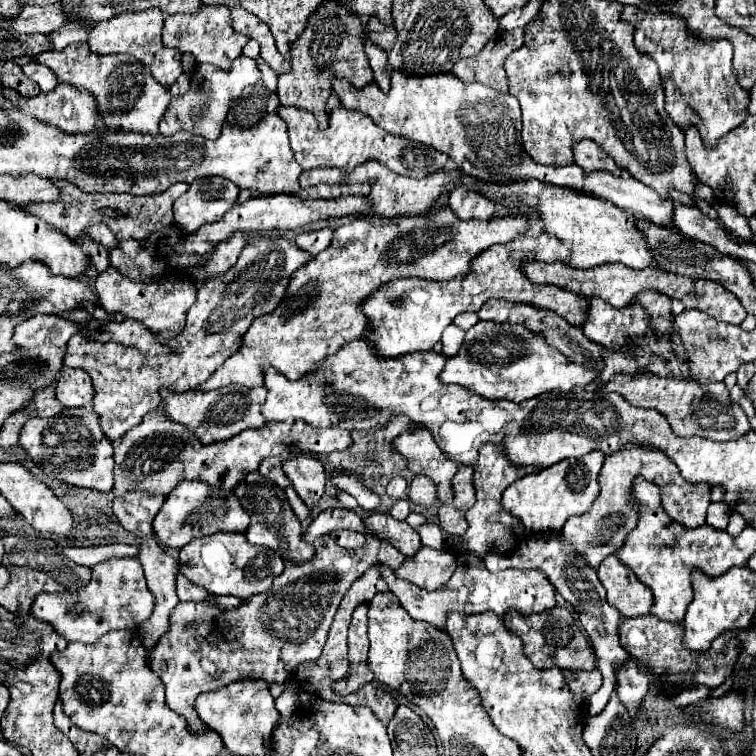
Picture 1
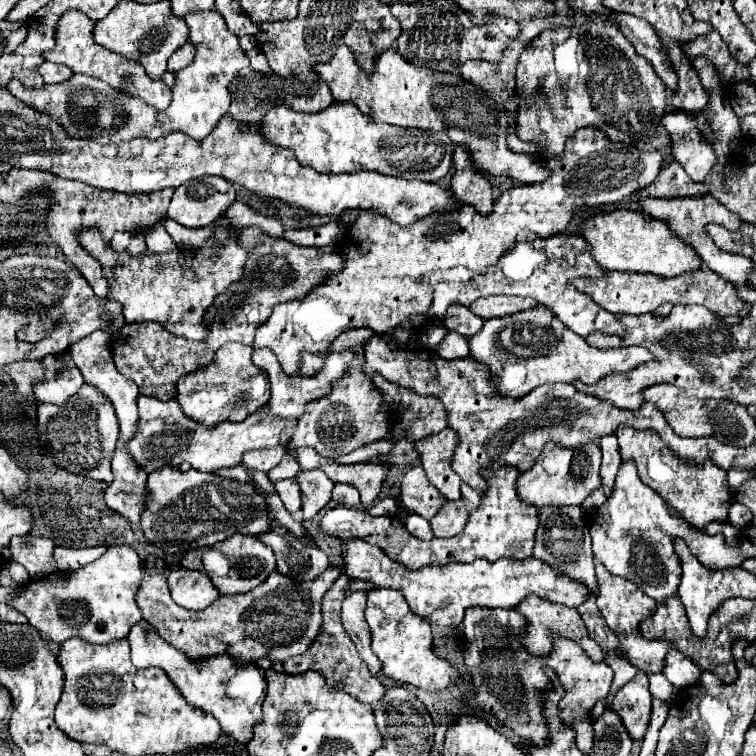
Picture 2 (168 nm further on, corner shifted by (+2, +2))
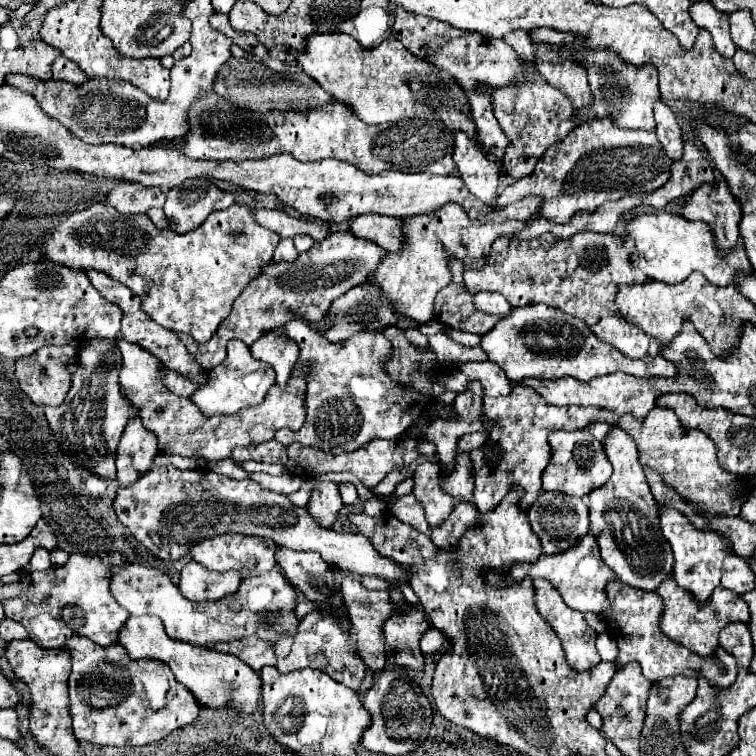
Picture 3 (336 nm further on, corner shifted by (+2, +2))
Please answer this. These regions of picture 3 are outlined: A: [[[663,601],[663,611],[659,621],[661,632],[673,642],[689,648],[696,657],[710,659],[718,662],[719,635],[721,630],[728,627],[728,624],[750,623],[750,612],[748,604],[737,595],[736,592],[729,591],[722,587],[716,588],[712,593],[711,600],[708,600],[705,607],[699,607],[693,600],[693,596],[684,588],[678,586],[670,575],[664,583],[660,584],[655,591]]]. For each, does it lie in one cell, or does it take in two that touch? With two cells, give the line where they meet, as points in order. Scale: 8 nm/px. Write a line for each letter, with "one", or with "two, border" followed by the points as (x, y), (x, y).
A: one

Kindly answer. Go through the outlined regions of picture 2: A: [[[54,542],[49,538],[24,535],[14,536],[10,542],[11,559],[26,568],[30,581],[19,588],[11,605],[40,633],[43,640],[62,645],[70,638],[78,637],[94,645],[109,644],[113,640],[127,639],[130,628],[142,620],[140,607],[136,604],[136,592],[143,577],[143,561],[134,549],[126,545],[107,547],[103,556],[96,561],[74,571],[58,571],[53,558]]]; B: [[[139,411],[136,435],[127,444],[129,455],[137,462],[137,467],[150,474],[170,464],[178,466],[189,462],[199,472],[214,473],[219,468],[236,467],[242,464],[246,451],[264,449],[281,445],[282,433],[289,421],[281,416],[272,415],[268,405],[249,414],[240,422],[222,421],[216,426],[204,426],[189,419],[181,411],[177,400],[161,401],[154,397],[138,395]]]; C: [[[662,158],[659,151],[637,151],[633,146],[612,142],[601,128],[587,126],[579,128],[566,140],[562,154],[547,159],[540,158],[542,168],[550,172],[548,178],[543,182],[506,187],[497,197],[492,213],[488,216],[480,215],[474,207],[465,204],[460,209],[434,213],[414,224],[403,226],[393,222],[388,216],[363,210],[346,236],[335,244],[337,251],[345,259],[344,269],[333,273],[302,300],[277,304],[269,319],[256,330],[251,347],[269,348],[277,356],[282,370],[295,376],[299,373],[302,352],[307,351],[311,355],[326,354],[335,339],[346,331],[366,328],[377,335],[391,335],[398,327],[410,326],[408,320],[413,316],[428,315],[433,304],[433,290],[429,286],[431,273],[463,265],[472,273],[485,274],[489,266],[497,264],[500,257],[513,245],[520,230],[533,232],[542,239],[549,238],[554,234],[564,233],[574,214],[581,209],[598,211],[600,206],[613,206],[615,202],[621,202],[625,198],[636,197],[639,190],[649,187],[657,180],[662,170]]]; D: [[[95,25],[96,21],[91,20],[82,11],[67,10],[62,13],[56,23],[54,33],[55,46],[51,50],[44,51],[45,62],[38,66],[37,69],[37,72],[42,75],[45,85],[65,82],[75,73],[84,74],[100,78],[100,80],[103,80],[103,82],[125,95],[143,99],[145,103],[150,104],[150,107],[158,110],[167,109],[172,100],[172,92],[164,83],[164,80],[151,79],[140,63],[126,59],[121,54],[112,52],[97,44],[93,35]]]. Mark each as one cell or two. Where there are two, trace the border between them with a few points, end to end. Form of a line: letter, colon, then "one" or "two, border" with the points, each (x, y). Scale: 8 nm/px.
A: two, border (57, 571), (52, 571), (39, 578), (30, 579)
B: one
C: one
D: two, border (45, 61), (64, 63), (74, 73)

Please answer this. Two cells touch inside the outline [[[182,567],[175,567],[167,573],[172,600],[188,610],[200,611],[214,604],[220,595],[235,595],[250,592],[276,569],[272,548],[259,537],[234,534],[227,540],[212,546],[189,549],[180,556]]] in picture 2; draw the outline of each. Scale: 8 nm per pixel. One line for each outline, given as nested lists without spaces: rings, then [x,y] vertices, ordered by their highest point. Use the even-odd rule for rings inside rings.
[[[234,534],[227,540],[216,542],[212,546],[189,549],[180,556],[182,567],[205,574],[216,586],[221,595],[235,595],[250,592],[276,569],[272,548],[264,544],[259,537]]]
[[[175,567],[167,573],[172,600],[188,610],[200,611],[220,599],[220,591],[208,576],[184,567]]]

